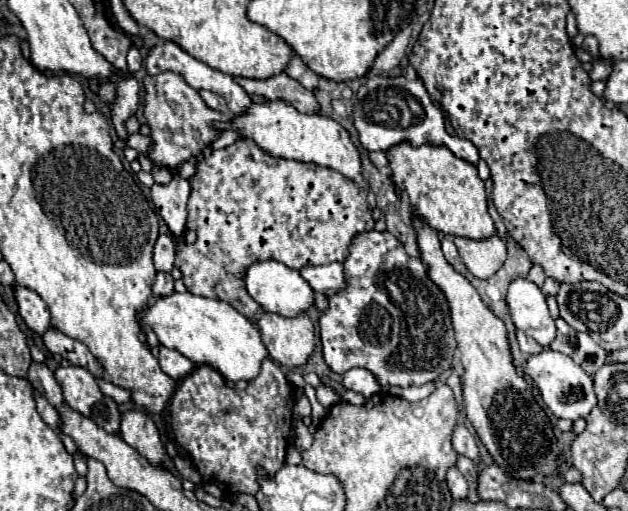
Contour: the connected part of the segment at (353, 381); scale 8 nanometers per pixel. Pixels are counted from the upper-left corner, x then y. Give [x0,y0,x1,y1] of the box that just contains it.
[341,369,381,397]

